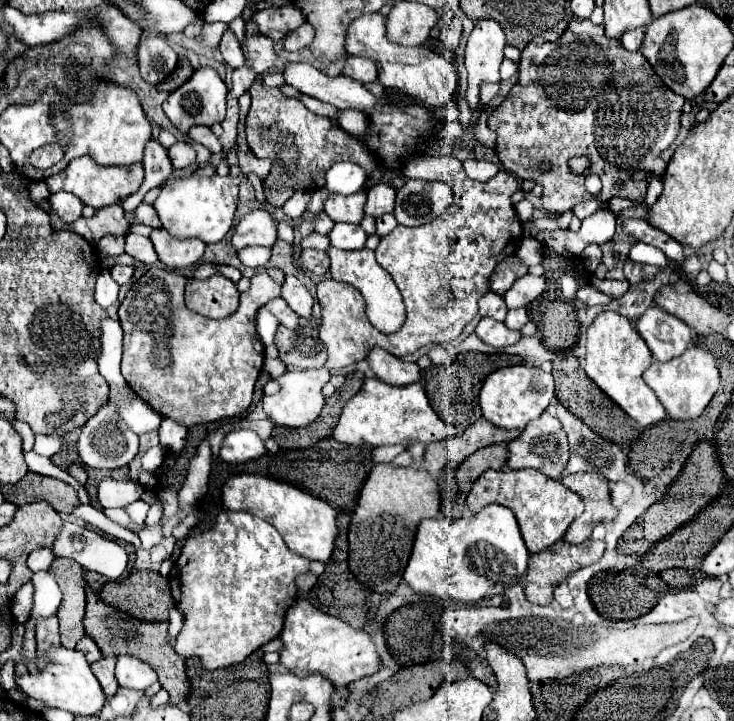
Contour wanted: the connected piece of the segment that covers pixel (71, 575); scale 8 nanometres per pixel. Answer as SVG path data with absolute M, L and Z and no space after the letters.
M55 557L49 567L59 589L63 591L63 601L59 605L59 633L61 645L67 649L75 649L77 641L85 635L83 631L83 615L85 615L85 581L83 567L65 557Z

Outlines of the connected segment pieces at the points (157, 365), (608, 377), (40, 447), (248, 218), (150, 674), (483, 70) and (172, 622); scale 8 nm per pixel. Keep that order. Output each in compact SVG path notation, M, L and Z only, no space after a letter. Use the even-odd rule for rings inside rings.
M149 267L129 289L125 299L119 305L119 321L123 327L123 361L121 373L129 387L151 405L163 417L171 417L185 427L197 423L211 423L223 417L233 417L251 405L253 387L259 371L263 369L263 343L255 331L255 315L261 305L279 297L281 285L277 285L267 271L251 277L251 287L241 295L239 309L223 319L207 319L199 313L193 313L185 307L183 289L185 277L177 275L177 271L163 267Z
M603 311L587 329L587 357L583 361L583 367L589 379L641 427L651 427L667 417L661 401L641 379L651 361L653 357L649 347L641 339L641 335L637 335L633 323L623 315L617 315L615 311Z
M37 435L33 451L37 451L39 455L51 457L51 455L55 455L55 453L61 449L61 441L63 441L63 437L55 437L55 435Z
M263 209L247 213L237 225L235 235L231 239L235 249L243 249L251 245L273 247L275 241L277 241L277 221L269 211Z
M128 655L117 657L115 677L121 687L137 691L145 691L149 685L158 681L158 676L150 665Z
M481 19L475 23L475 29L471 31L465 47L465 67L469 71L465 99L471 107L469 125L473 125L473 115L477 113L479 87L483 83L501 81L499 65L503 61L503 47L505 47L505 33L497 21Z
M173 607L171 611L169 612L169 630L168 630L168 641L171 646L173 646L173 643L179 634L184 621L184 615L177 609L177 607Z

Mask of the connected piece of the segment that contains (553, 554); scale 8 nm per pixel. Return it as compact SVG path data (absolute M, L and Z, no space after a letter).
M587 539L579 545L569 545L567 541L559 541L557 545L545 549L545 551L539 551L539 553L533 553L529 557L529 569L527 569L527 575L525 575L525 597L527 601L531 603L537 603L537 605L547 605L553 601L553 591L555 587L573 571L581 569L581 567L587 567L595 561L601 559L603 555L603 549L605 549L605 543L603 541L595 541L595 539Z

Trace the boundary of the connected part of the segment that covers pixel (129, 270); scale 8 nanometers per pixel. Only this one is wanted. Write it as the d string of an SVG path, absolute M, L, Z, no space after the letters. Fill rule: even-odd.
M113 265L111 267L111 275L113 275L113 279L119 283L119 285L125 285L125 283L129 283L131 281L131 277L133 277L133 267L131 265Z

